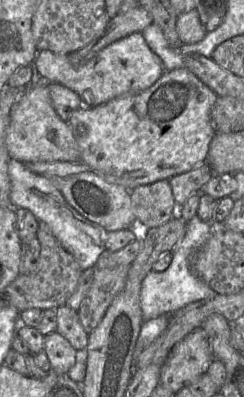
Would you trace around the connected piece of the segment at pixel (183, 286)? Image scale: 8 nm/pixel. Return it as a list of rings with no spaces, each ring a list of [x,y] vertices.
[[[197,214],[186,224],[186,232],[172,250],[173,258],[169,267],[156,272],[151,270],[144,278],[140,288],[140,306],[143,322],[160,315],[171,315],[192,302],[214,298],[218,293],[194,275],[190,268],[192,254],[205,244],[210,236],[211,222],[201,220]]]

